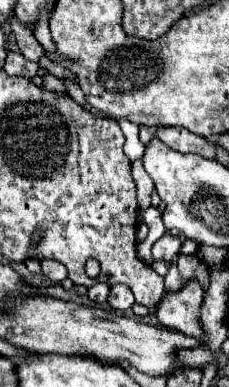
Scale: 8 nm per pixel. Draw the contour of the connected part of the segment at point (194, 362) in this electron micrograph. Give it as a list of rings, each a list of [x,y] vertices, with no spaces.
[[[201,346],[201,348],[193,348],[193,350],[179,350],[177,356],[179,356],[177,362],[183,364],[183,368],[199,368],[201,370],[205,366],[205,362],[213,358],[213,352],[205,346]]]

